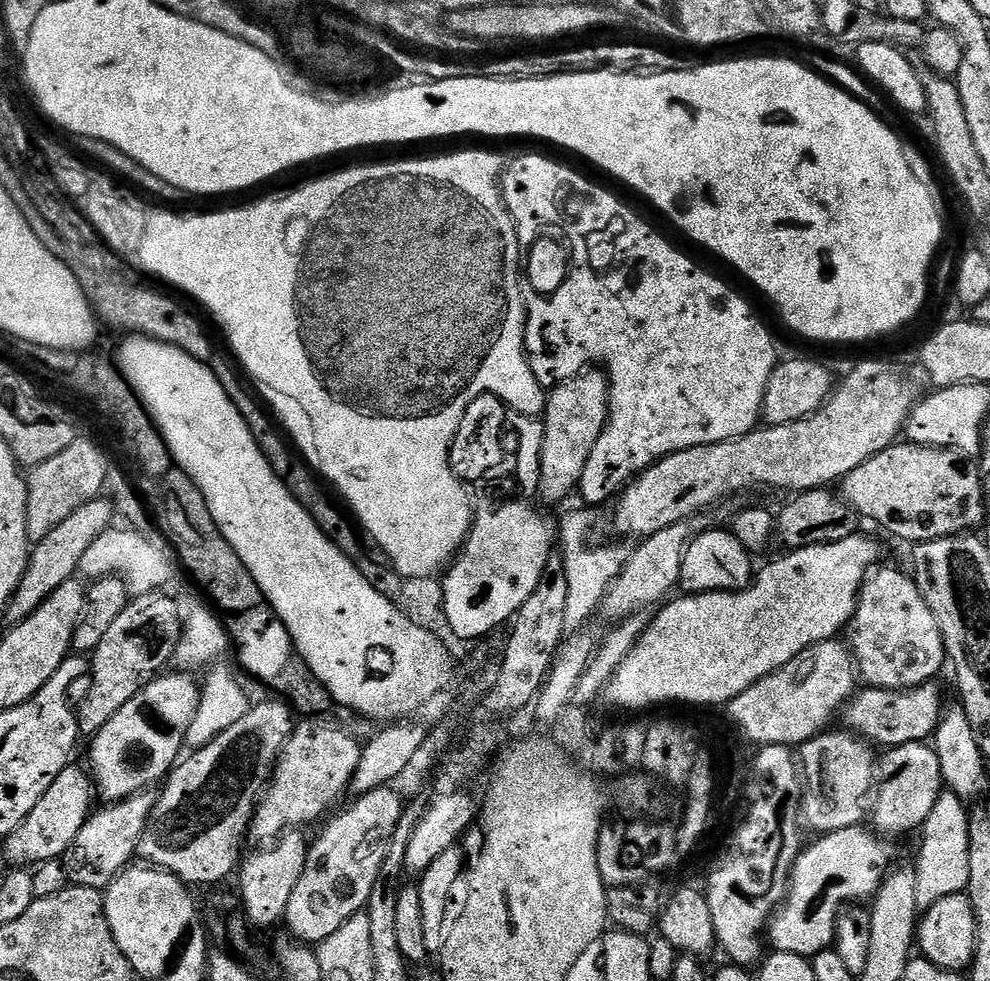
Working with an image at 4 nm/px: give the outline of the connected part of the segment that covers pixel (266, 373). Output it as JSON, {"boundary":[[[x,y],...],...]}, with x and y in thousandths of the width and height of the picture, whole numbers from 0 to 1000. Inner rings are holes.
{"boundary":[[[457,155],[454,159],[436,159],[433,163],[372,167],[369,171],[352,171],[348,175],[315,183],[288,200],[275,200],[235,216],[181,220],[178,214],[155,215],[147,226],[147,239],[143,239],[139,258],[142,271],[207,310],[230,341],[230,351],[238,358],[243,373],[273,399],[303,412],[308,429],[301,429],[299,436],[303,440],[310,436],[315,439],[307,453],[306,468],[345,510],[347,505],[346,513],[354,522],[356,517],[355,525],[364,529],[363,537],[376,545],[377,552],[396,570],[396,579],[406,585],[443,588],[468,559],[473,541],[477,539],[478,507],[477,510],[473,507],[470,490],[459,483],[453,469],[457,445],[465,436],[473,415],[483,405],[494,403],[502,404],[526,424],[545,426],[551,422],[552,402],[543,396],[529,357],[529,329],[533,326],[533,317],[529,315],[527,273],[525,277],[527,254],[517,220],[505,197],[506,178],[507,166],[497,155]]]}

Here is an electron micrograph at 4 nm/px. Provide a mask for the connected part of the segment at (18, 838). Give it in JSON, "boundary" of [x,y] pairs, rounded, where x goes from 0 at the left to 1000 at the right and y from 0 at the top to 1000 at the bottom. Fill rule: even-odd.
{"boundary":[[[70,781],[51,797],[51,805],[30,826],[30,830],[10,851],[3,853],[4,877],[12,885],[28,885],[46,879],[62,876],[69,863],[79,854],[79,846],[88,838],[95,827],[95,796],[88,786]]]}

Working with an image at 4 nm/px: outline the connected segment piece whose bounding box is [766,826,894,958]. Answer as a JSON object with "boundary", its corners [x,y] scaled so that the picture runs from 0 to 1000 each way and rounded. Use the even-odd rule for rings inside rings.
{"boundary":[[[873,842],[833,848],[820,861],[811,865],[800,885],[795,910],[791,920],[779,932],[775,940],[774,958],[783,969],[807,975],[822,976],[827,970],[835,970],[844,961],[844,939],[855,923],[864,919],[877,919],[884,914],[889,900],[902,884],[901,864],[896,855],[890,854],[884,847]]]}

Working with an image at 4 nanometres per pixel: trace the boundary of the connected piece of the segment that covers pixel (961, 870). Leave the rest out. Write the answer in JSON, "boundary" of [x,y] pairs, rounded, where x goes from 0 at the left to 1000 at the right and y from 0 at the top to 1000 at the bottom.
{"boundary":[[[953,806],[943,818],[943,826],[939,826],[939,834],[935,834],[929,852],[929,870],[925,873],[923,884],[925,898],[923,912],[927,915],[930,928],[938,926],[952,915],[960,915],[960,911],[968,911],[977,906],[980,899],[980,850],[978,849],[978,833],[980,831],[975,817],[960,806]]]}

